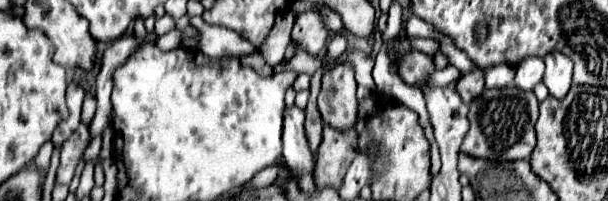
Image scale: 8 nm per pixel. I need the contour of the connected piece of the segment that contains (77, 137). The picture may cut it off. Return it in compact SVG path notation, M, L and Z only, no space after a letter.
M81 125L61 147L61 159L59 159L59 169L55 175L55 183L59 185L69 185L75 173L75 167L79 163L79 157L83 155L85 147L89 141L89 129Z

